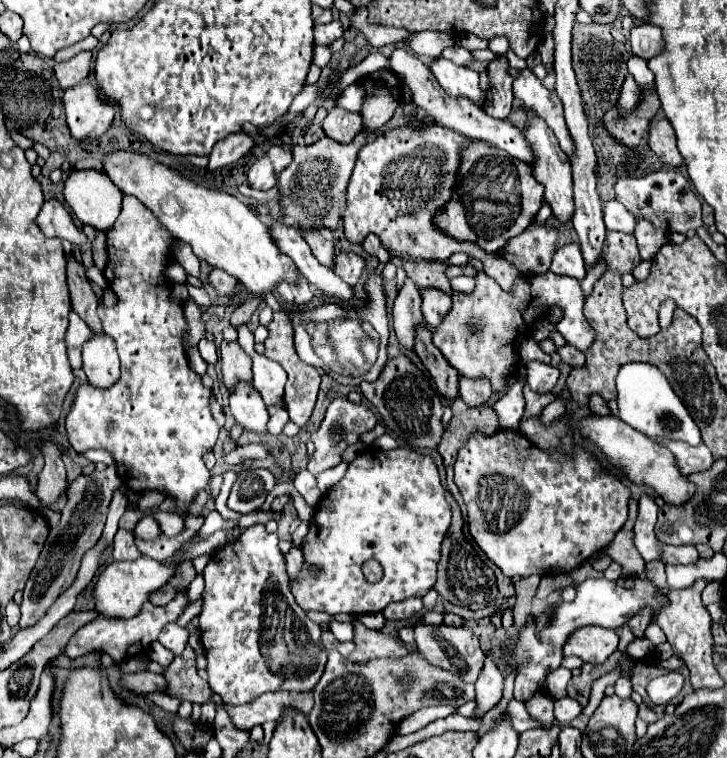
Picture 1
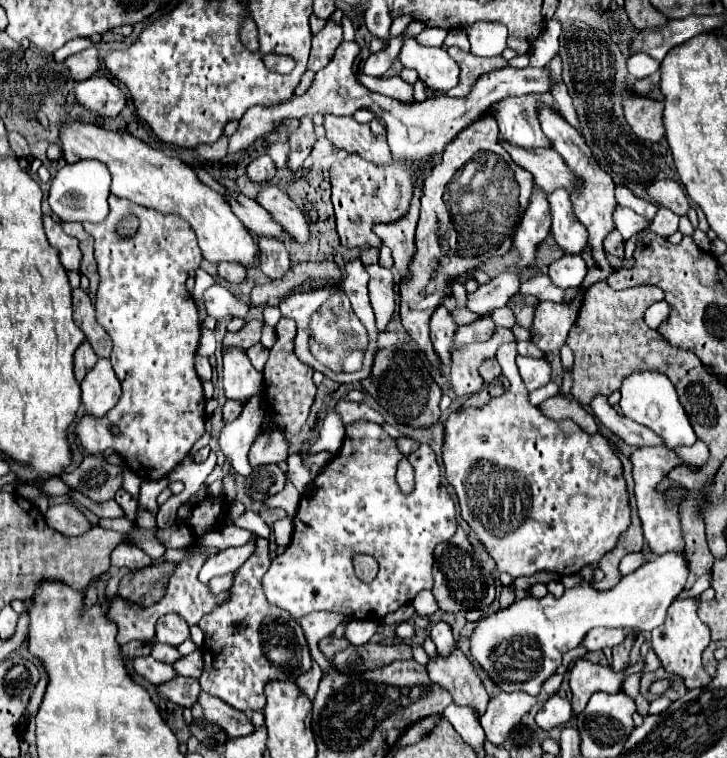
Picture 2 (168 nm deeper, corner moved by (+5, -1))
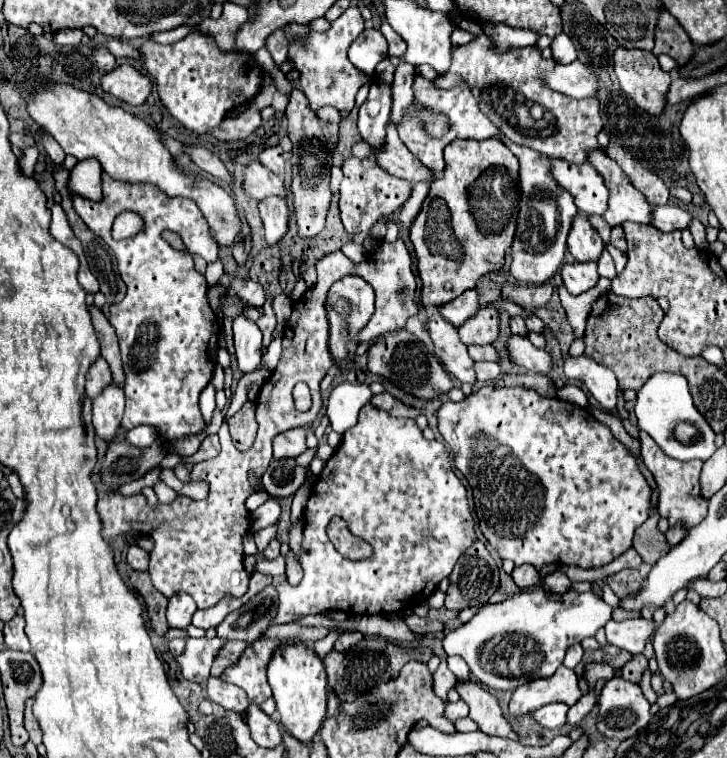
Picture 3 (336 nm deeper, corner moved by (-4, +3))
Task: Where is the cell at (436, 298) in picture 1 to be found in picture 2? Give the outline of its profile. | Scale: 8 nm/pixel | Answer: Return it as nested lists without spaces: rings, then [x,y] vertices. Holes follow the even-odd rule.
[[[438,306],[438,310],[434,310],[430,318],[430,338],[444,366],[450,364],[450,346],[452,346],[454,330],[456,330],[456,324],[452,320],[452,314],[444,306]]]

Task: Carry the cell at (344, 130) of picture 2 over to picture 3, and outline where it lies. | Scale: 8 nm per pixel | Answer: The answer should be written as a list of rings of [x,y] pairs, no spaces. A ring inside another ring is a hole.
[[[387,124],[387,144],[381,152],[375,152],[375,156],[379,166],[397,178],[403,178],[409,182],[433,180],[433,170],[423,166],[421,160],[407,150],[407,146],[397,136],[397,130],[393,124]]]

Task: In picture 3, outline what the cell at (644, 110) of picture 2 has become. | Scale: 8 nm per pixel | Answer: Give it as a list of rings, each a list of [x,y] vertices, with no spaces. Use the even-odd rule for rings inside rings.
[[[617,46],[613,52],[613,68],[623,92],[629,94],[639,108],[651,114],[663,112],[671,76],[659,68],[655,54]]]

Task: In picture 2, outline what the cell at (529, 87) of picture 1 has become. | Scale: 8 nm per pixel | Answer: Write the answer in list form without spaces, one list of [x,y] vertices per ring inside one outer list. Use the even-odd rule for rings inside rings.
[[[542,106],[542,110],[538,110],[538,120],[540,120],[540,126],[542,126],[546,138],[550,138],[550,146],[564,158],[566,166],[572,170],[572,174],[578,180],[576,186],[574,186],[574,190],[572,190],[572,194],[570,194],[570,200],[572,200],[576,218],[582,222],[582,226],[590,234],[588,236],[588,244],[586,244],[586,248],[580,254],[584,258],[586,266],[588,266],[588,274],[586,274],[582,286],[588,288],[594,282],[608,280],[608,276],[614,272],[614,268],[610,266],[610,262],[604,256],[604,246],[602,246],[602,240],[606,238],[606,234],[610,234],[614,230],[614,222],[612,222],[612,212],[616,208],[614,182],[612,182],[612,178],[606,172],[600,170],[600,166],[596,164],[596,160],[592,158],[592,150],[586,146],[582,134],[574,126],[570,126],[560,116],[560,112],[550,110],[550,106]]]

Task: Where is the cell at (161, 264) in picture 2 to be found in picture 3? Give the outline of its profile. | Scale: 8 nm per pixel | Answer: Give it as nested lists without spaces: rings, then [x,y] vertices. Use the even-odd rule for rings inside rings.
[[[103,172],[103,202],[87,202],[85,198],[73,198],[73,208],[81,216],[81,220],[97,236],[101,236],[107,242],[107,246],[115,252],[115,258],[119,264],[119,274],[121,274],[123,282],[127,284],[127,296],[119,304],[111,306],[111,316],[109,316],[109,322],[115,328],[117,338],[119,338],[123,368],[127,374],[127,380],[125,380],[127,406],[125,406],[125,416],[123,416],[121,426],[127,430],[131,430],[139,424],[153,426],[159,430],[159,434],[167,442],[201,432],[205,422],[203,422],[197,400],[199,400],[201,390],[211,380],[215,360],[217,360],[217,350],[219,350],[219,346],[217,346],[219,322],[207,300],[209,286],[207,286],[205,276],[199,274],[193,264],[195,254],[199,254],[207,262],[217,260],[219,246],[211,238],[203,212],[197,208],[197,204],[191,198],[167,196],[157,186],[151,186],[151,184],[131,186],[131,182],[115,182],[113,178],[107,178],[105,172]],[[125,210],[131,210],[143,218],[143,230],[139,234],[135,234],[133,238],[125,238],[125,240],[117,242],[111,238],[111,226],[113,226],[113,220]],[[165,230],[177,232],[181,236],[185,248],[173,250],[161,236]],[[149,328],[155,328],[157,342],[153,340],[151,346],[145,346],[145,342],[147,342],[145,336],[147,336]]]

